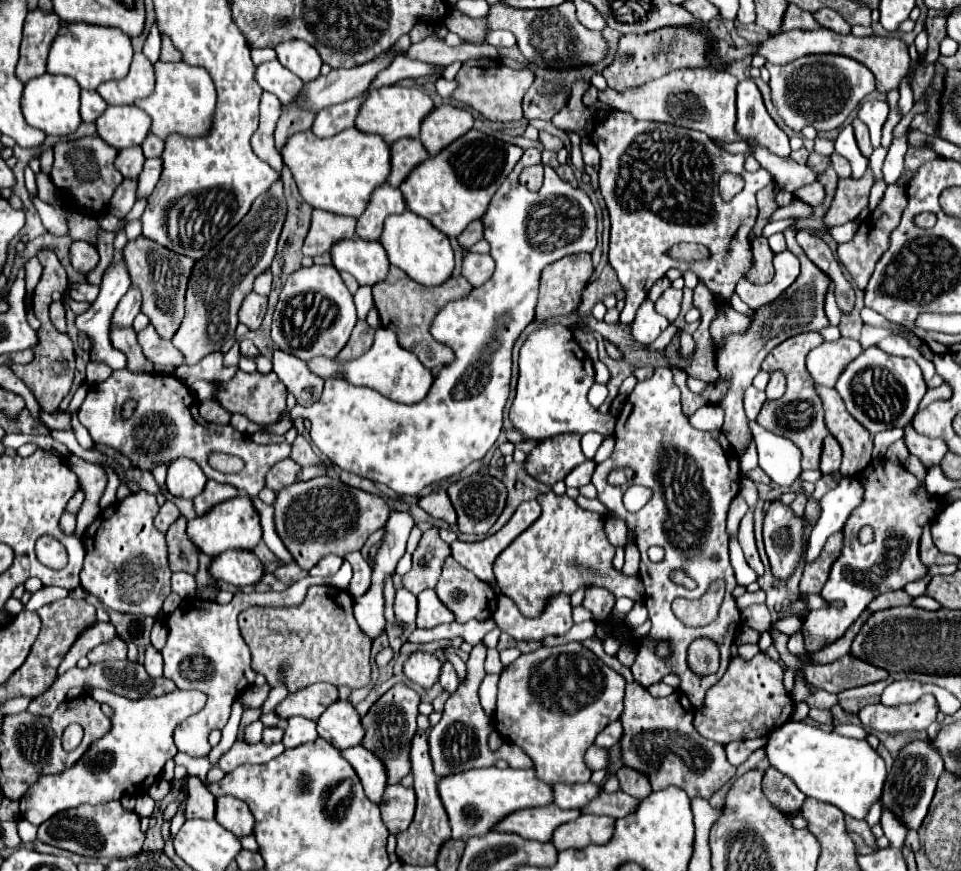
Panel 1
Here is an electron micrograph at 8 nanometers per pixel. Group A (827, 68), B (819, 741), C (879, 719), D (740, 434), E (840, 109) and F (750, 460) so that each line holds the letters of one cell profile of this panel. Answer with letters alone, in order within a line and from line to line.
A E
B
C
D
F

